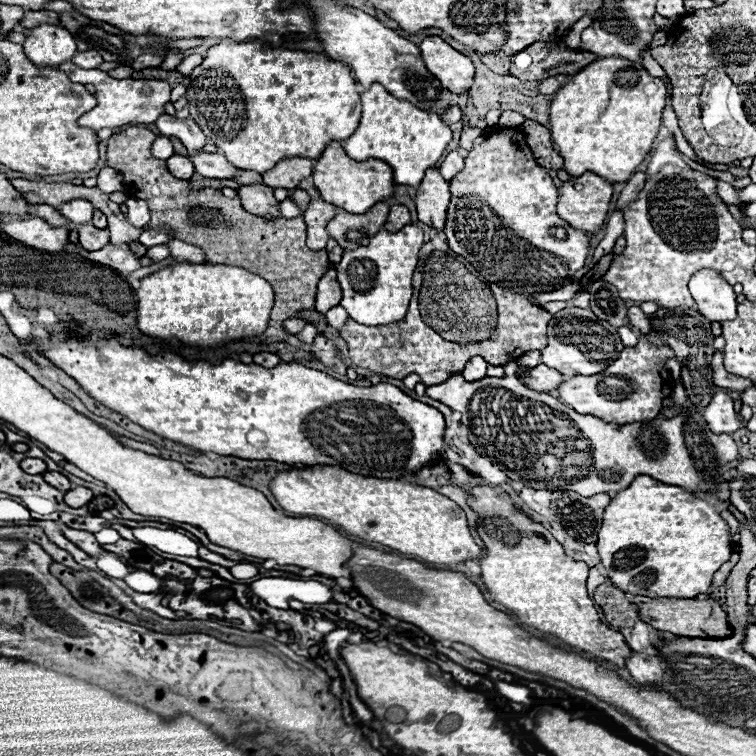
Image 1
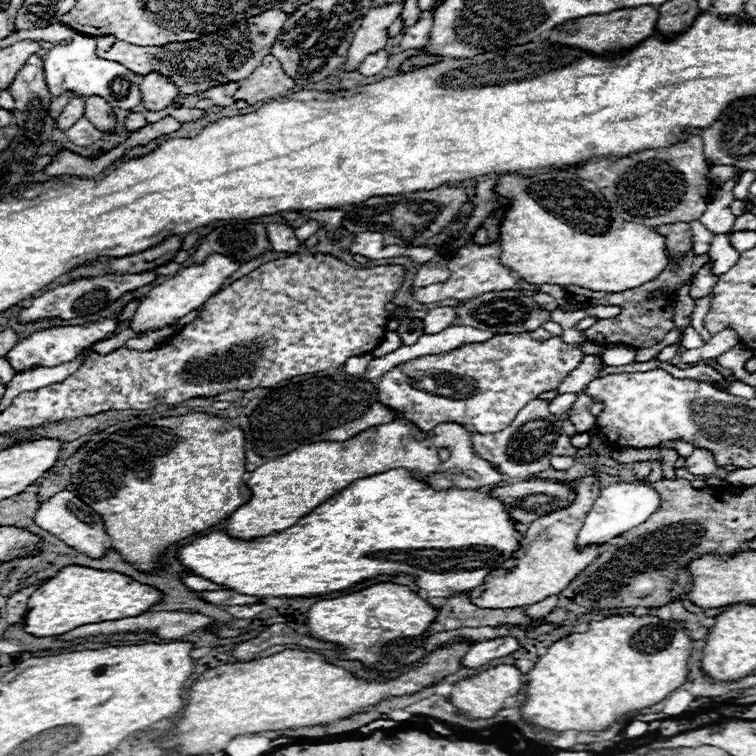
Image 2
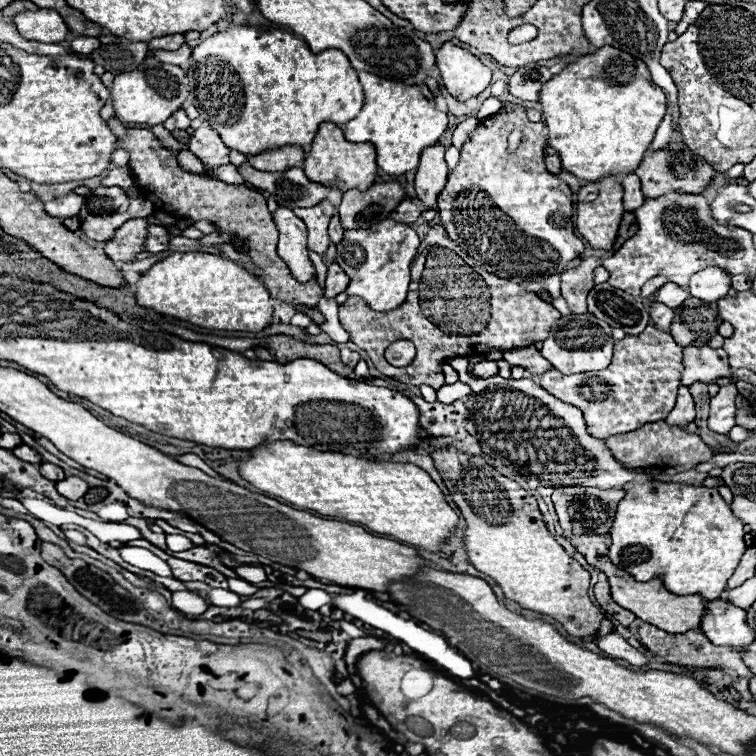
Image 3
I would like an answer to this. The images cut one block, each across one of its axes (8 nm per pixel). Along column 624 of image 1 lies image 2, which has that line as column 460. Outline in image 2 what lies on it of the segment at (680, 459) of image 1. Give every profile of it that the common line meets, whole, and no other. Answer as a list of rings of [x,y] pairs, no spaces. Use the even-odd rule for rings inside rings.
[[[398,418],[394,422],[362,430],[350,440],[336,444],[306,444],[286,456],[262,464],[260,468],[250,472],[250,478],[246,480],[248,488],[252,490],[252,500],[228,516],[226,532],[232,538],[240,540],[254,540],[282,532],[286,528],[292,528],[316,506],[344,490],[350,482],[382,474],[392,468],[406,468],[416,478],[442,474],[442,486],[436,486],[440,490],[484,488],[504,480],[504,476],[496,468],[492,468],[490,462],[484,462],[484,458],[474,454],[470,432],[462,424],[444,422],[430,432],[422,432],[410,420]]]

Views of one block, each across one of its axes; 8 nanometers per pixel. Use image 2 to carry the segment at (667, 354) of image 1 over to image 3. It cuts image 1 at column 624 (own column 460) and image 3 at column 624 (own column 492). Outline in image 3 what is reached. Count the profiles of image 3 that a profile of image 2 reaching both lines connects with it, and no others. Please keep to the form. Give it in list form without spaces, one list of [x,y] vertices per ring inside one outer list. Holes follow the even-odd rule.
[[[648,326],[638,336],[626,336],[614,344],[614,358],[608,368],[588,374],[562,374],[548,370],[536,376],[536,382],[562,402],[582,410],[588,432],[594,438],[608,438],[644,426],[644,422],[664,420],[676,404],[678,388],[682,386],[682,346],[668,332]]]

